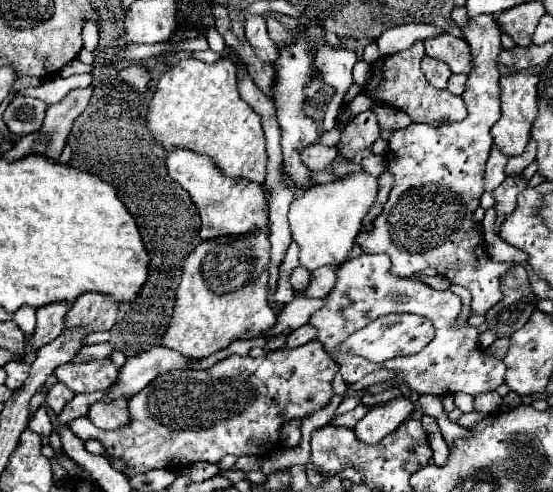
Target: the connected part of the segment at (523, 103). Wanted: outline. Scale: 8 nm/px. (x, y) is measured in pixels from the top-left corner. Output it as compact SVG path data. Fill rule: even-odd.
M513 73L499 79L501 87L501 119L491 129L491 135L495 139L497 149L501 149L507 157L521 155L529 137L531 137L531 125L537 117L537 77L525 75L525 73Z

